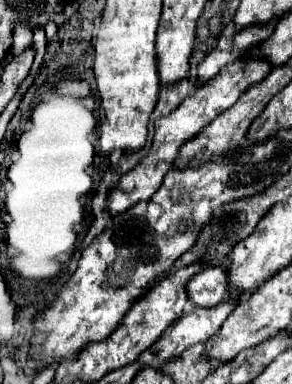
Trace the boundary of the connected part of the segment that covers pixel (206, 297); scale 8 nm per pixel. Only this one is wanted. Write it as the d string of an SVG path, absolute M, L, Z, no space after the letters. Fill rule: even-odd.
M208 266L188 282L188 296L196 306L212 308L228 296L228 276L224 266Z

